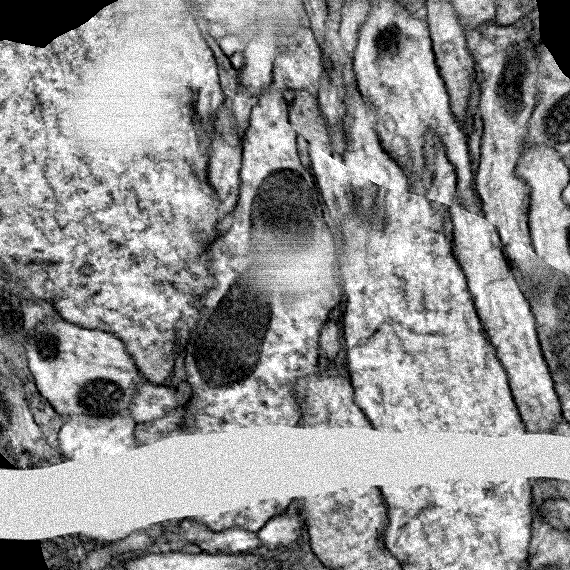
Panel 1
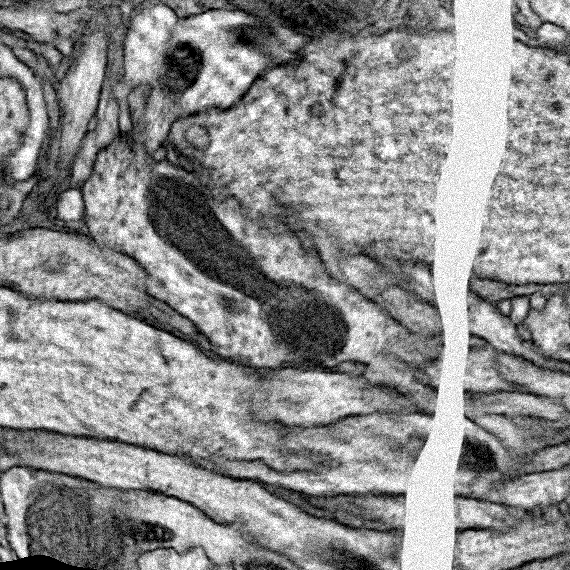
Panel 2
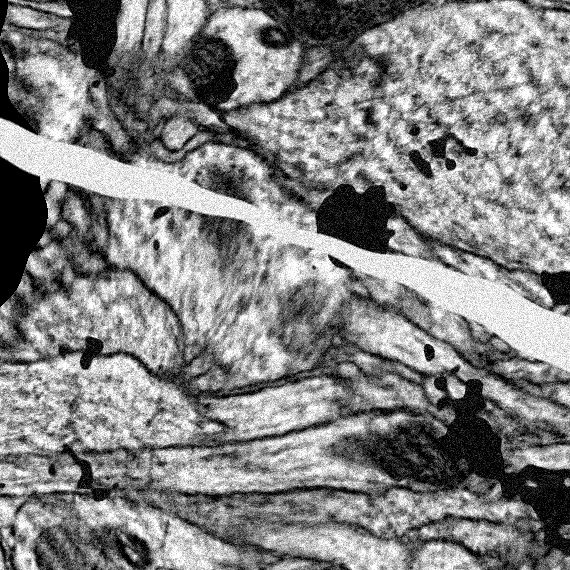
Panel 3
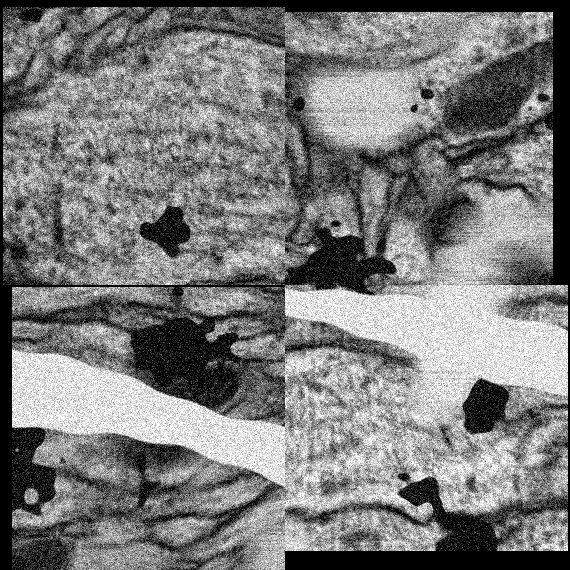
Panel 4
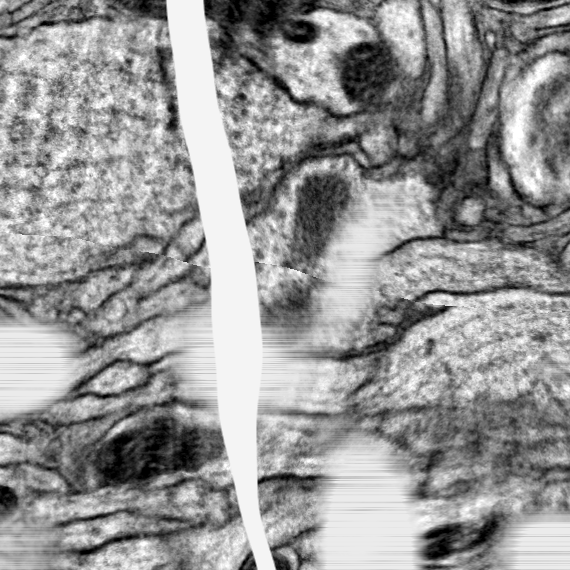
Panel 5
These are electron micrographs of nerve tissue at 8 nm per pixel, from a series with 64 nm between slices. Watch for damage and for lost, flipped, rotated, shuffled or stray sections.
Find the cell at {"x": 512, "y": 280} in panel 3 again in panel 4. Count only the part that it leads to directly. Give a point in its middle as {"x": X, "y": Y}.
{"x": 156, "y": 21}

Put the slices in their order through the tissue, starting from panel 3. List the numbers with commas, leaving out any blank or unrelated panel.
3, 5, 4, 2, 1

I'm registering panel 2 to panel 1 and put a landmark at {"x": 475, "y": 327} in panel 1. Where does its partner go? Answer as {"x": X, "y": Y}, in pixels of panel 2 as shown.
{"x": 121, "y": 435}

